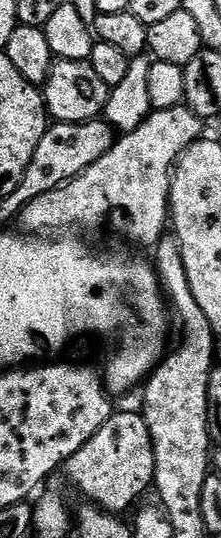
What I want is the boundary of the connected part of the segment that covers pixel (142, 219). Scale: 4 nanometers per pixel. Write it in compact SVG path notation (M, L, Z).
M187 106L174 107L173 109L161 109L160 111L152 111L147 119L141 125L137 125L137 129L120 134L116 138L115 143L109 149L109 153L105 153L105 157L101 157L101 161L93 161L93 165L89 165L89 169L85 169L76 179L70 179L69 182L59 186L55 191L45 193L41 197L37 197L33 201L29 201L23 206L19 212L18 222L23 222L22 230L27 233L55 233L58 227L76 227L79 231L112 231L115 235L120 235L123 239L128 239L131 243L140 243L147 249L154 248L159 238L168 230L169 227L169 204L171 201L171 177L175 170L175 163L181 157L181 153L185 153L185 149L189 149L189 145L193 145L198 139L204 138L205 131L204 120L197 117L197 113L193 113Z

